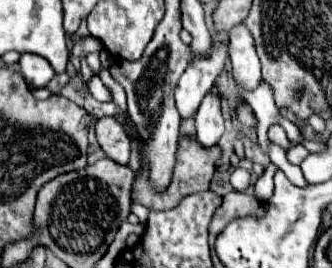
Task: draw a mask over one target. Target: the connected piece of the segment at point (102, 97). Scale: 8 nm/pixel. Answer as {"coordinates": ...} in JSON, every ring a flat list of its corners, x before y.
{"coordinates":[[94,75,90,81,88,81,88,91,90,91,90,95,94,97,94,99,98,99,98,101,110,101,110,91,104,87,104,83,100,81,100,77,98,75]]}

